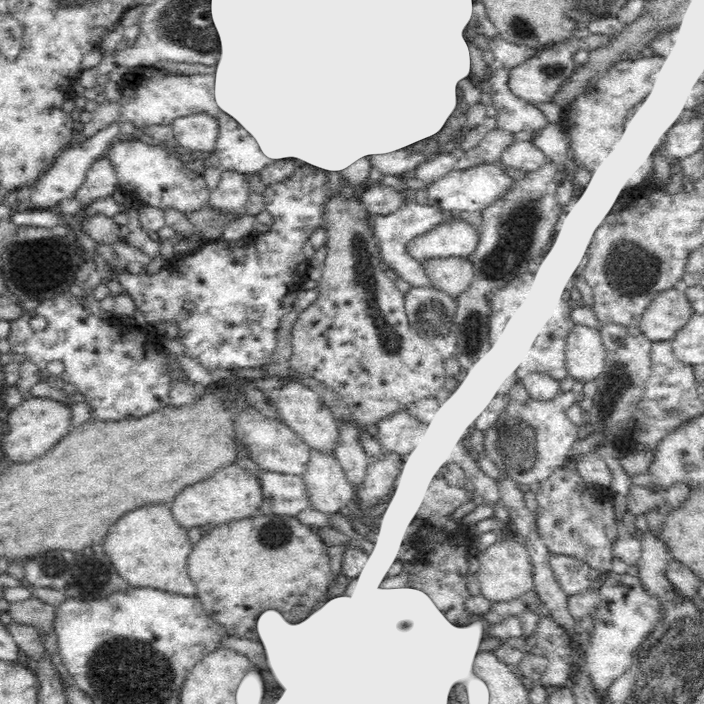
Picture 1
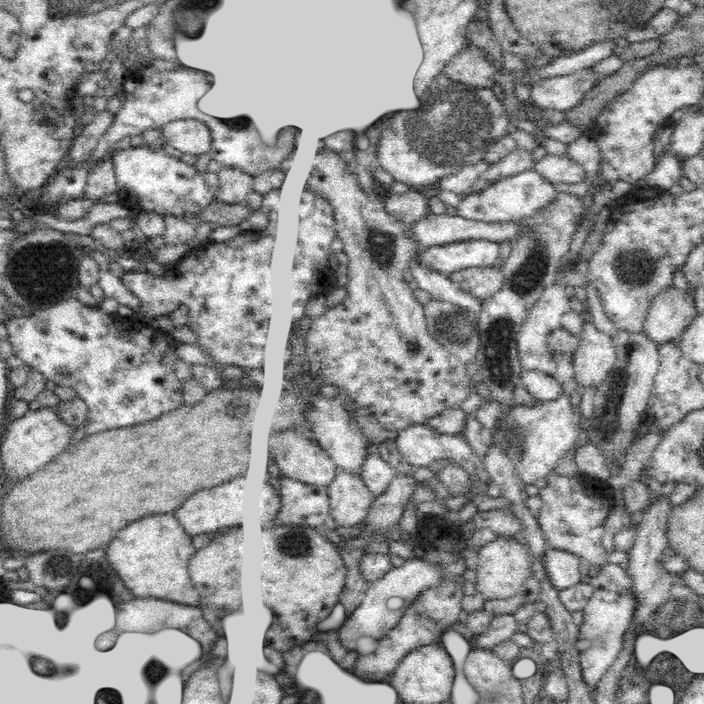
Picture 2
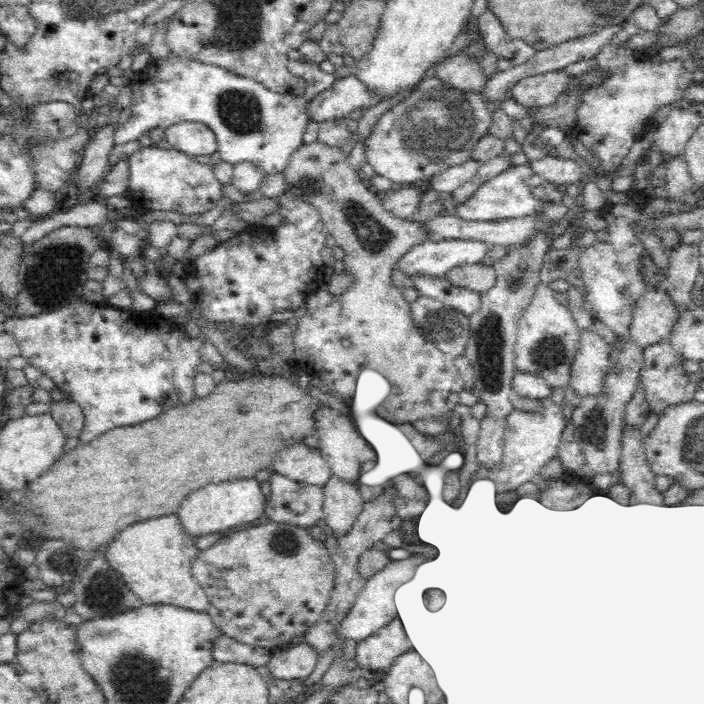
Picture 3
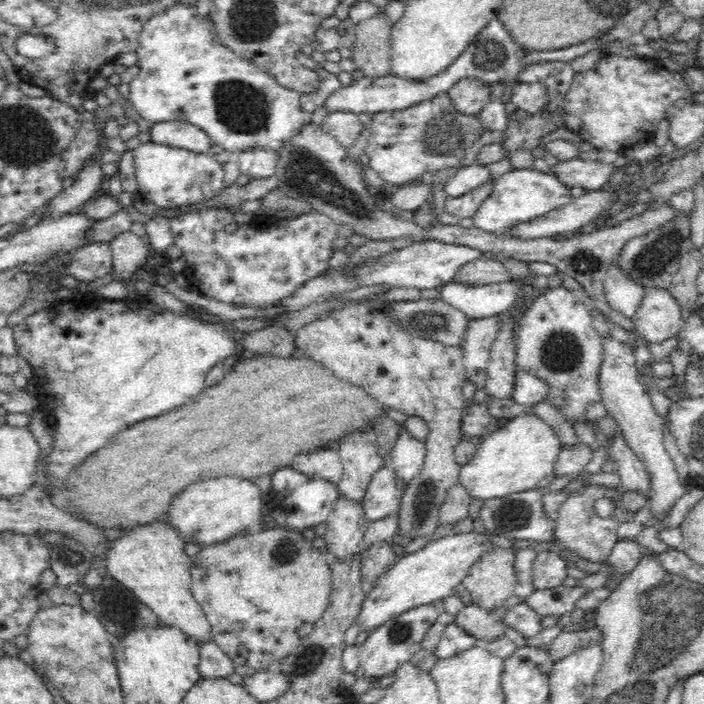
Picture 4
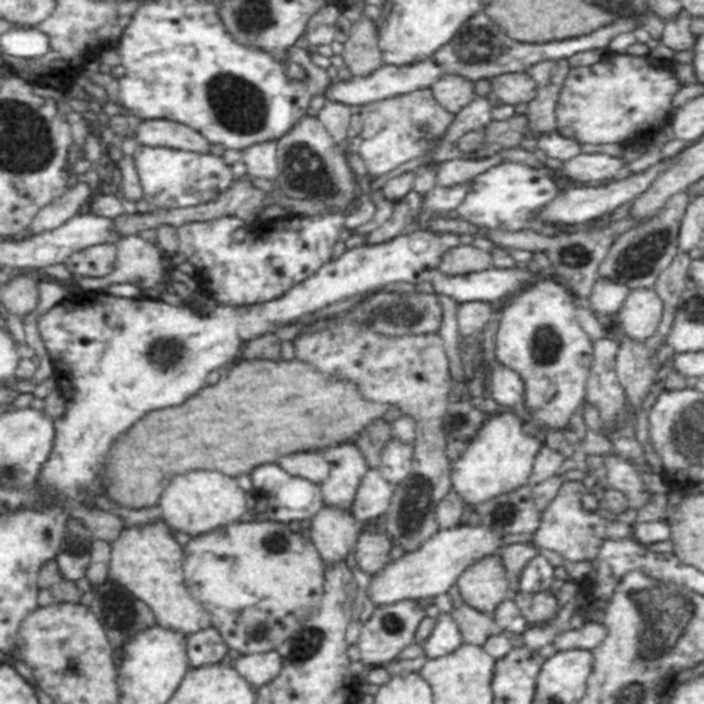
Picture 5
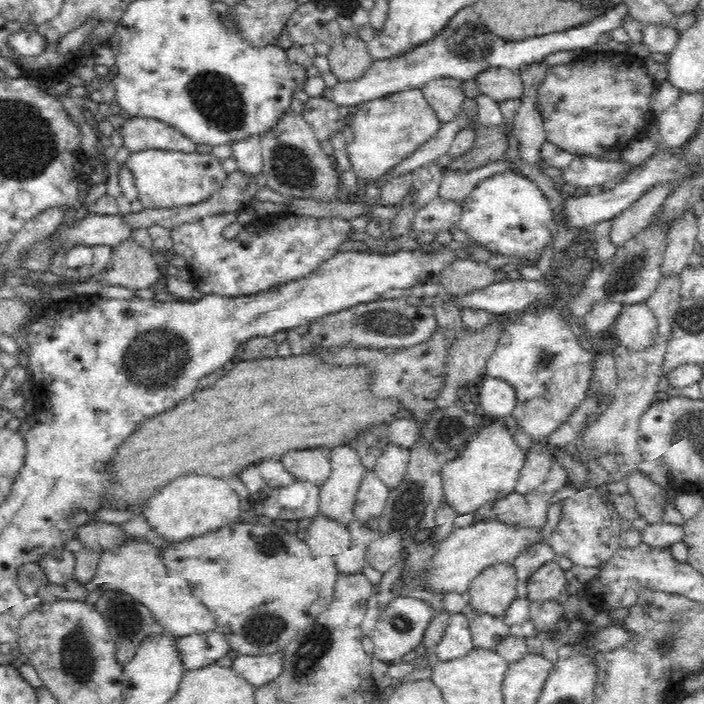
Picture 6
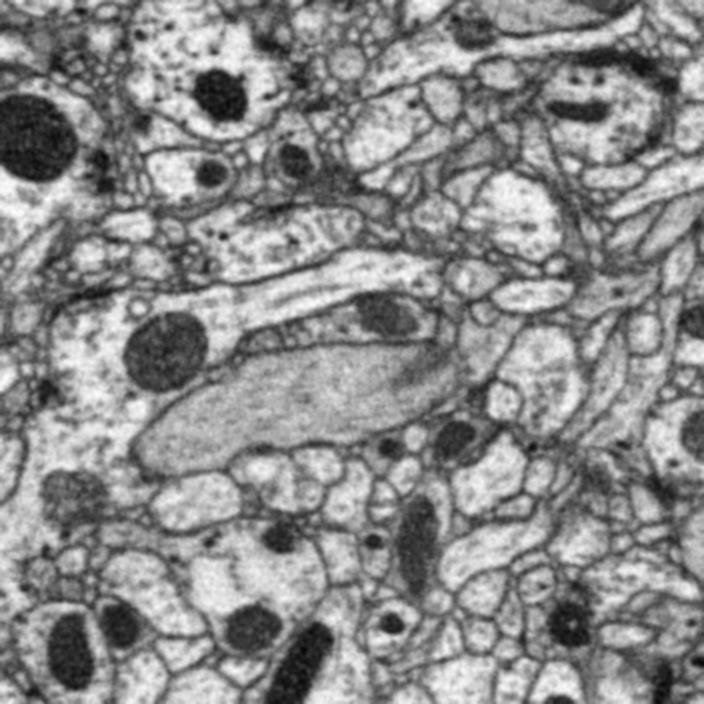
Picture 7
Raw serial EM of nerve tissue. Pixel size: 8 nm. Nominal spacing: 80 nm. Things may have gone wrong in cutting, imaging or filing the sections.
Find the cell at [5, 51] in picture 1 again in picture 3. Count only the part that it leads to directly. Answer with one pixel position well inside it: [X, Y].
[18, 27]

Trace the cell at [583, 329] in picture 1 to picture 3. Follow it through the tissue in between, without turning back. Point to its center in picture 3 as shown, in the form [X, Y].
[589, 363]

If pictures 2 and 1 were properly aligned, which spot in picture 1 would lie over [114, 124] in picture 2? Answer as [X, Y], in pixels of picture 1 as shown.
[114, 120]

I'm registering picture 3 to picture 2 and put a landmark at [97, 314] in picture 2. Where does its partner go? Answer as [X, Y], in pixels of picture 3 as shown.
[104, 315]

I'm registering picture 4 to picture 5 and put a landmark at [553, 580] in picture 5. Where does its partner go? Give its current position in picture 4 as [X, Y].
[563, 580]

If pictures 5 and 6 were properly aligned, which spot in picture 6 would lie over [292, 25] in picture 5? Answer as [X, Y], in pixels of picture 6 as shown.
[275, 28]

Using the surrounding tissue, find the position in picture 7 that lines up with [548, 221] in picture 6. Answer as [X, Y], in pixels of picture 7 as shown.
[555, 223]

